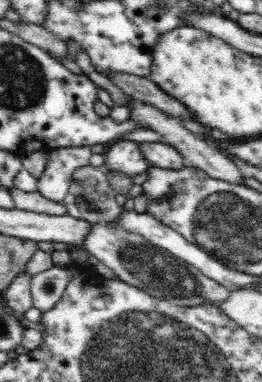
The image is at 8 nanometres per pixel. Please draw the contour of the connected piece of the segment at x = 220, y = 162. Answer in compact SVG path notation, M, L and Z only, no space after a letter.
M131 98L131 100L126 104L126 108L130 112L130 120L138 124L138 128L145 128L145 130L153 130L157 134L163 136L163 142L170 144L172 147L175 147L182 156L185 158L185 161L192 165L193 167L199 167L201 170L204 170L210 178L215 178L217 180L225 180L226 182L233 182L237 184L242 184L245 177L239 171L235 162L229 159L228 156L221 153L221 151L215 149L209 141L205 140L202 137L196 136L193 132L189 131L181 121L168 115L166 112L159 110L157 107L139 101L137 99Z

